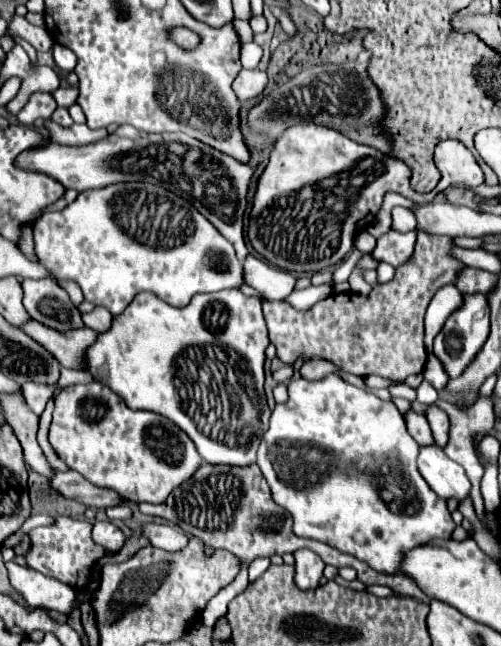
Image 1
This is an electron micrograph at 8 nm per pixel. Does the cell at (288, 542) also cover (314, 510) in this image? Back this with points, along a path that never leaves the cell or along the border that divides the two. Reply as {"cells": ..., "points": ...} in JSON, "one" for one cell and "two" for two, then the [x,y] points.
{"cells":"two","points":[[281,508],[285,509],[289,516],[292,516],[292,529],[298,537],[301,537],[303,540],[321,541],[321,544],[323,544]]}

